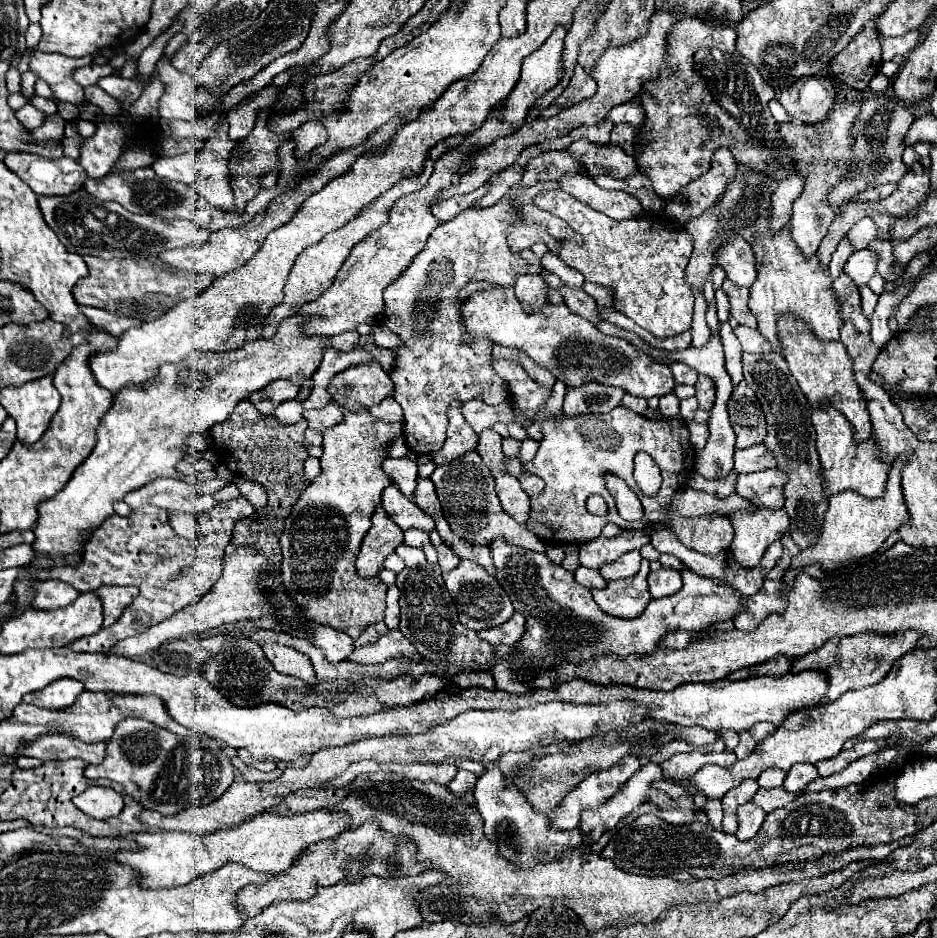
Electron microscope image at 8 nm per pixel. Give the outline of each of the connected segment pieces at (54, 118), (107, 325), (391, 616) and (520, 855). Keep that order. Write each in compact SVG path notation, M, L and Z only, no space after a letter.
M58 113L48 115L46 123L42 123L38 129L34 129L32 135L34 135L34 139L38 139L38 142L47 142L50 137L52 139L62 139L62 135L64 135L64 119Z
M80 307L80 311L86 315L86 319L96 327L102 329L106 333L110 333L112 337L120 337L124 331L132 329L132 327L142 327L146 321L142 321L140 317L120 317L116 313L110 313L106 309L98 309L98 307Z
M396 585L388 587L388 595L386 595L386 617L384 623L388 625L388 629L396 629L398 621L400 621L400 589Z
M488 763L484 769L486 771L478 777L478 783L474 787L474 799L484 819L484 833L498 845L500 855L516 861L518 867L528 869L534 867L540 859L552 861L562 853L564 847L576 847L583 843L584 836L579 829L552 829L550 819L542 813L536 813L518 787L506 785L506 777L496 763Z

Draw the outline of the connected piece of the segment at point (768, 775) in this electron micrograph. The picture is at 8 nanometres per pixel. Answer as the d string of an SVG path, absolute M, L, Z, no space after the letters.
M768 769L768 771L764 771L764 773L758 777L758 785L760 785L760 787L766 787L766 789L770 789L770 787L782 787L784 777L786 777L784 771Z

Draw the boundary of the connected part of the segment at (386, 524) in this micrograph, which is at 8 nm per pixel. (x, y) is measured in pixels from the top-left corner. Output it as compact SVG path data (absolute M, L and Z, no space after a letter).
M378 505L372 517L372 527L368 529L358 559L356 571L362 577L374 577L382 571L382 563L386 555L394 553L394 549L402 543L402 529L386 515L386 511Z

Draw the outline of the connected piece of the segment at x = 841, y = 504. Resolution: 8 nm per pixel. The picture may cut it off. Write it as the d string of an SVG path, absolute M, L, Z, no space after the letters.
M900 463L890 469L886 495L880 499L866 499L856 491L846 491L840 495L832 495L828 499L828 511L824 515L824 523L818 535L818 541L792 557L792 569L800 569L806 565L818 563L822 571L842 569L866 555L878 551L878 547L886 541L886 537L896 531L904 519L908 519L908 511L904 507L904 497L900 491Z

